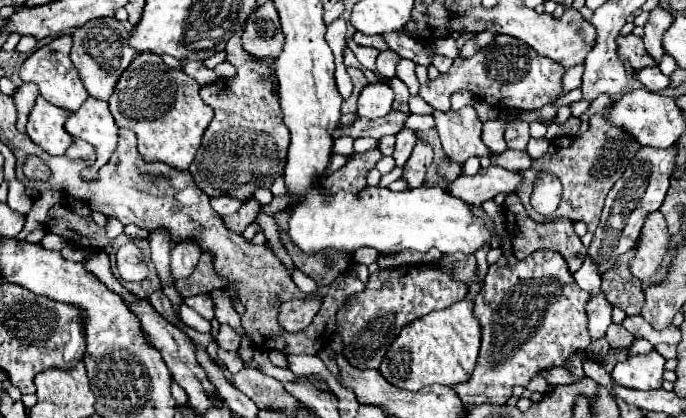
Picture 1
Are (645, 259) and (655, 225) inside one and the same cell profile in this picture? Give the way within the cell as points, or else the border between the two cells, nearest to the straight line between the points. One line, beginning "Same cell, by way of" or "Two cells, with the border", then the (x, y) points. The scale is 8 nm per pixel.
Same cell, by way of (656, 242)

